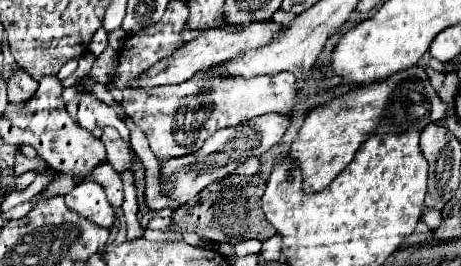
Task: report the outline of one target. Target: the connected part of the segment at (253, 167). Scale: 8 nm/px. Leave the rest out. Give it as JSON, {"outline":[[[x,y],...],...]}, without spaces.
{"outline":[[[249,158],[245,164],[239,164],[239,168],[233,174],[239,176],[253,176],[259,170],[259,158]]]}

